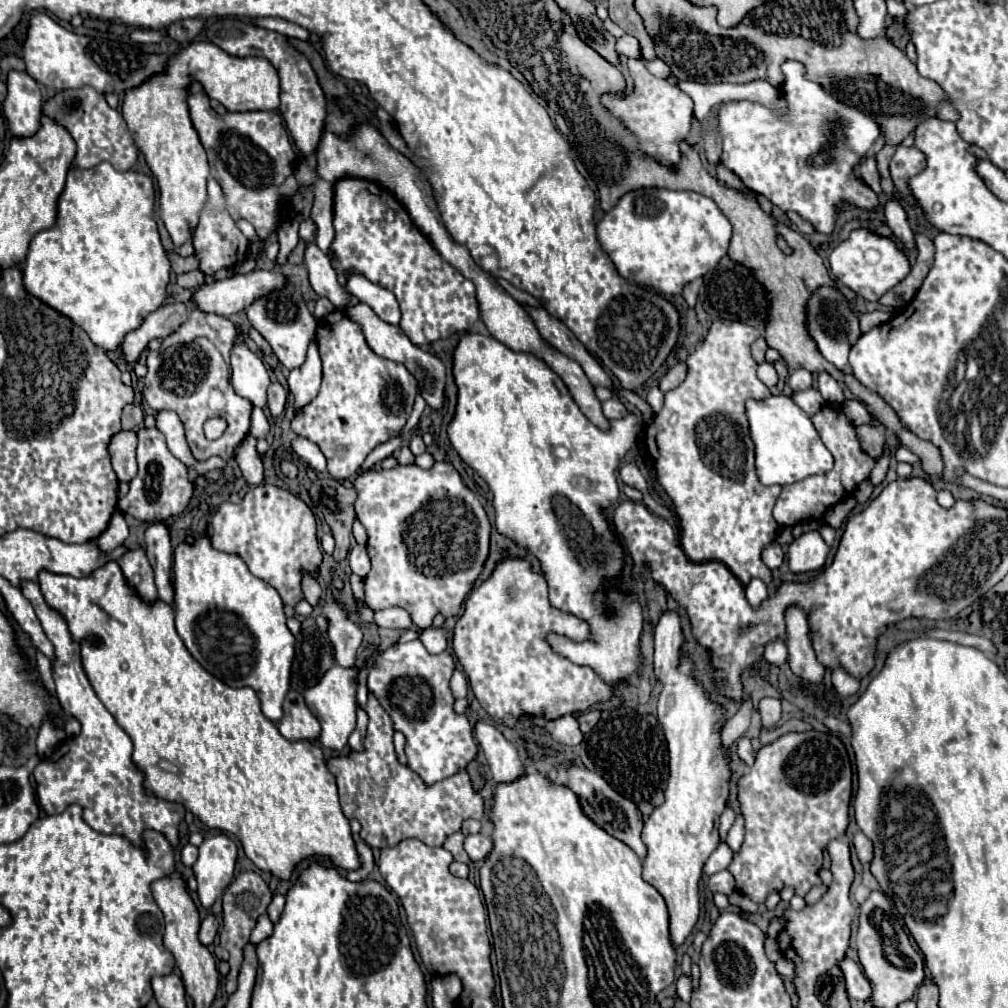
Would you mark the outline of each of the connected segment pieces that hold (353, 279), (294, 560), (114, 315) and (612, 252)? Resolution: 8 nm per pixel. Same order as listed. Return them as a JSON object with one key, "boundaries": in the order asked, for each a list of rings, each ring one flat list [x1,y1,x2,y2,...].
{"boundaries":[[[348,271,346,275,350,275,346,279,346,289,348,289,350,295,358,297,358,301,362,301,368,307,372,307,372,311,382,321,386,321,390,325,398,325,400,323,400,307,398,307,398,301,396,301,392,291,368,281,362,273]],[[256,485,242,503,220,503,210,525,212,547,238,555,252,575,270,583,280,593,286,605,296,605,304,597,300,569,308,569,314,575,314,569,322,563,322,549,316,539,316,519,300,497,274,485]],[[110,163,92,169,68,171,64,191,58,199,58,217,52,229,40,231,32,243,22,269,24,289,48,307,72,319,88,333,94,345,114,351,124,337,144,323,144,317,156,311,166,299,170,261,160,243,154,221,154,183,144,173,116,171]],[[638,189,620,197,616,207,604,215,598,223,598,243,608,253,616,271,638,285,654,289,660,295,680,295,684,285,712,271,716,263,726,255,732,237,730,221,720,213,716,203,704,195,692,191,668,191,668,189]]]}

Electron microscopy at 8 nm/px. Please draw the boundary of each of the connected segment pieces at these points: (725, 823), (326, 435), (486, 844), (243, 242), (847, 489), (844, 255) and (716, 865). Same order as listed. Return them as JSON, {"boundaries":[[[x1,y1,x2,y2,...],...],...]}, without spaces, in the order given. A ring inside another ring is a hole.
{"boundaries":[[[726,807,726,811,724,811,722,817,720,817,720,827,718,827,718,831,720,831,720,839,726,839,726,833,730,831,734,819,736,819,736,815,732,813,730,807]],[[342,309,320,319,316,343,324,371,322,387,318,397,292,419,292,429,314,441,328,461,330,477,344,481,360,469,376,445,386,443,404,429,412,413,416,381,402,363,376,355,368,347,362,327]],[[482,833,468,835,466,841,464,841,464,849,466,849,466,853,470,855,472,861,480,861,492,851,492,841]],[[208,179,208,201,200,213,200,223,192,235,192,245,194,245,194,257,200,263,200,271,208,277,212,277,216,271,220,269,228,269,234,267,238,261,242,261,248,255,248,239,244,237,244,233,236,227,234,219,228,215,226,211,226,203,224,203,224,195,220,185,216,183,216,179]],[[824,405,818,413,812,415,812,423,814,423,822,443,826,445,826,449,830,453,834,453,834,467,832,467,832,471,828,471,824,475,808,477,804,481,782,487,782,495,778,497,776,507,774,507,774,519,778,521,778,525,792,527,806,519,818,521,826,513,828,507,848,499,856,491,856,487,870,477,870,471,874,467,874,459,868,453,864,453,864,449,860,447,856,429,854,429,852,421,844,415,840,405]],[[864,229,852,231,850,237,830,253,828,263,830,271,866,301,878,301,888,289,892,289,910,273,910,265,902,249,898,249,890,239,878,237]],[[720,843,714,849,714,853,708,857,708,861,704,863,704,875,714,875,714,873,718,873,722,869,728,869,730,861,732,861,730,847,726,843]]]}

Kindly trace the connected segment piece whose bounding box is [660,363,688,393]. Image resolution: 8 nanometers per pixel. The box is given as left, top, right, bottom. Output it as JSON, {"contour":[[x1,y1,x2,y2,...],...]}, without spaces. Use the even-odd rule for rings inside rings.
{"contour":[[684,363,674,365,674,367,664,375,664,379,660,381,660,389,662,389,664,393,668,393,668,391,676,389,676,387,686,379,686,373,688,373,688,369,686,369,686,365,684,365]]}

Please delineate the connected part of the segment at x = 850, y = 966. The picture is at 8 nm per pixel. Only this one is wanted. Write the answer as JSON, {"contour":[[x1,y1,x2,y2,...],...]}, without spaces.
{"contour":[[846,957,846,959,840,963,840,969,844,971,844,977,846,977,848,997,858,999,858,1001,868,1001,870,995,872,995,872,987,870,987,870,983,868,983,868,979,864,977,860,965]]}

